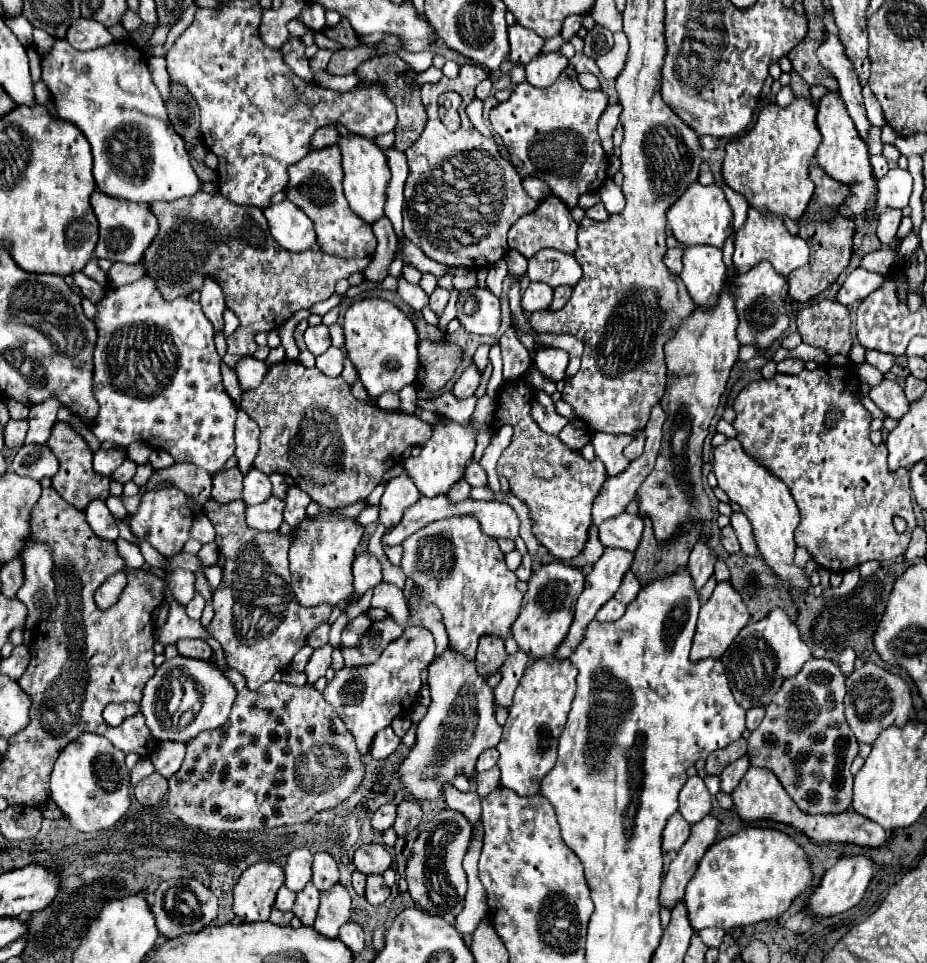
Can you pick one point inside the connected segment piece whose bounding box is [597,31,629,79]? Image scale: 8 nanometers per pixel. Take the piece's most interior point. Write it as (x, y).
(611, 63)

